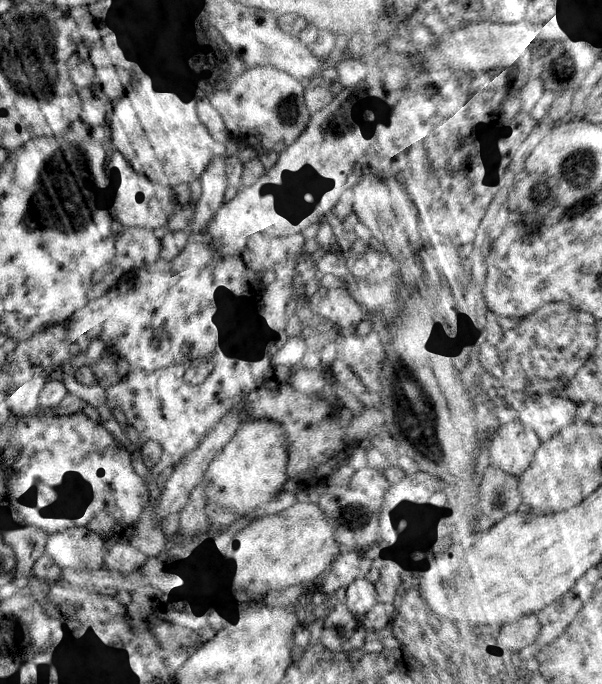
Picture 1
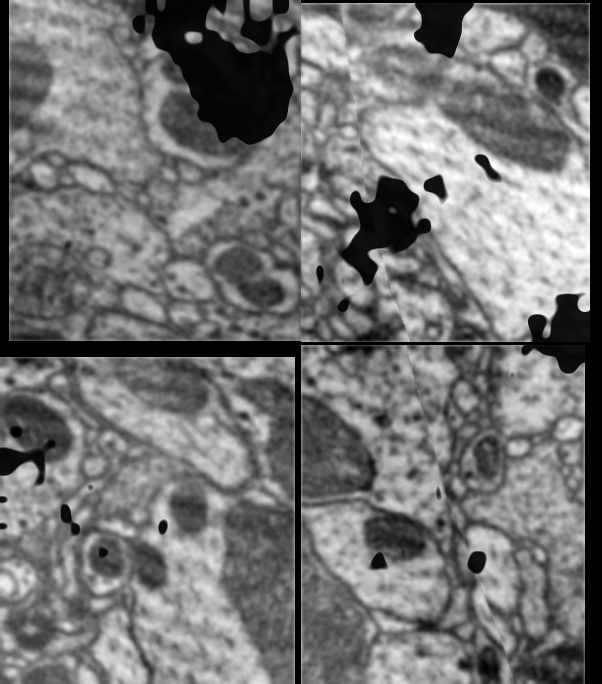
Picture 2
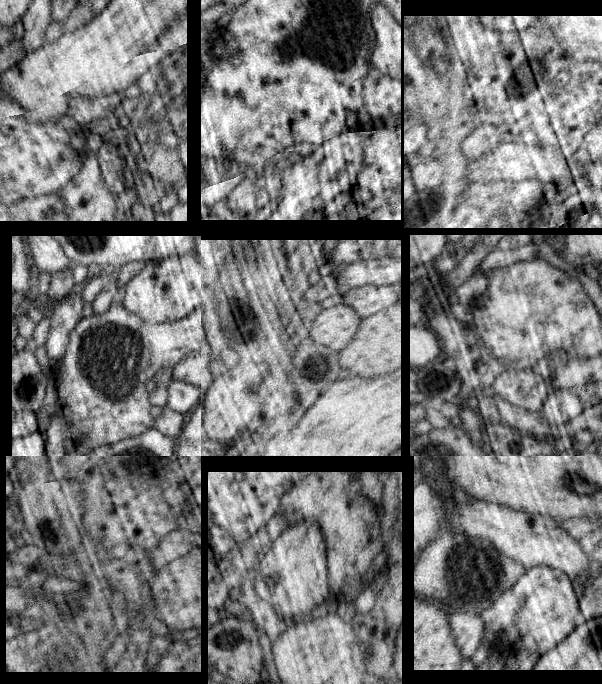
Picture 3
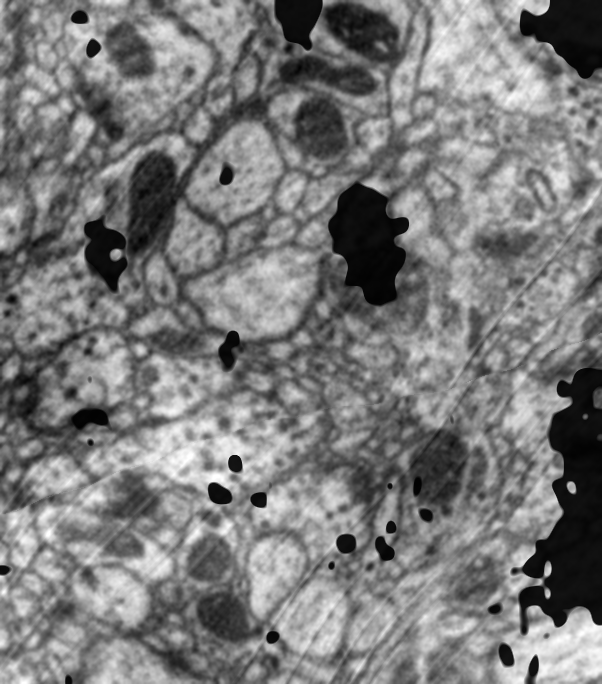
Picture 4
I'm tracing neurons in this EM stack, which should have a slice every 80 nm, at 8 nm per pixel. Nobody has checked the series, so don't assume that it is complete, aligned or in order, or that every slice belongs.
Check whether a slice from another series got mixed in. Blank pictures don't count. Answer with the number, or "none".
2

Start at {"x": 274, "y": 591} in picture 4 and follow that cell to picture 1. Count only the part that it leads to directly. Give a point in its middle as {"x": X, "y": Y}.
{"x": 247, "y": 475}

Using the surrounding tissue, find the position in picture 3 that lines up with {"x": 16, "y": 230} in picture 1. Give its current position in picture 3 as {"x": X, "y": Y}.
{"x": 270, "y": 53}

